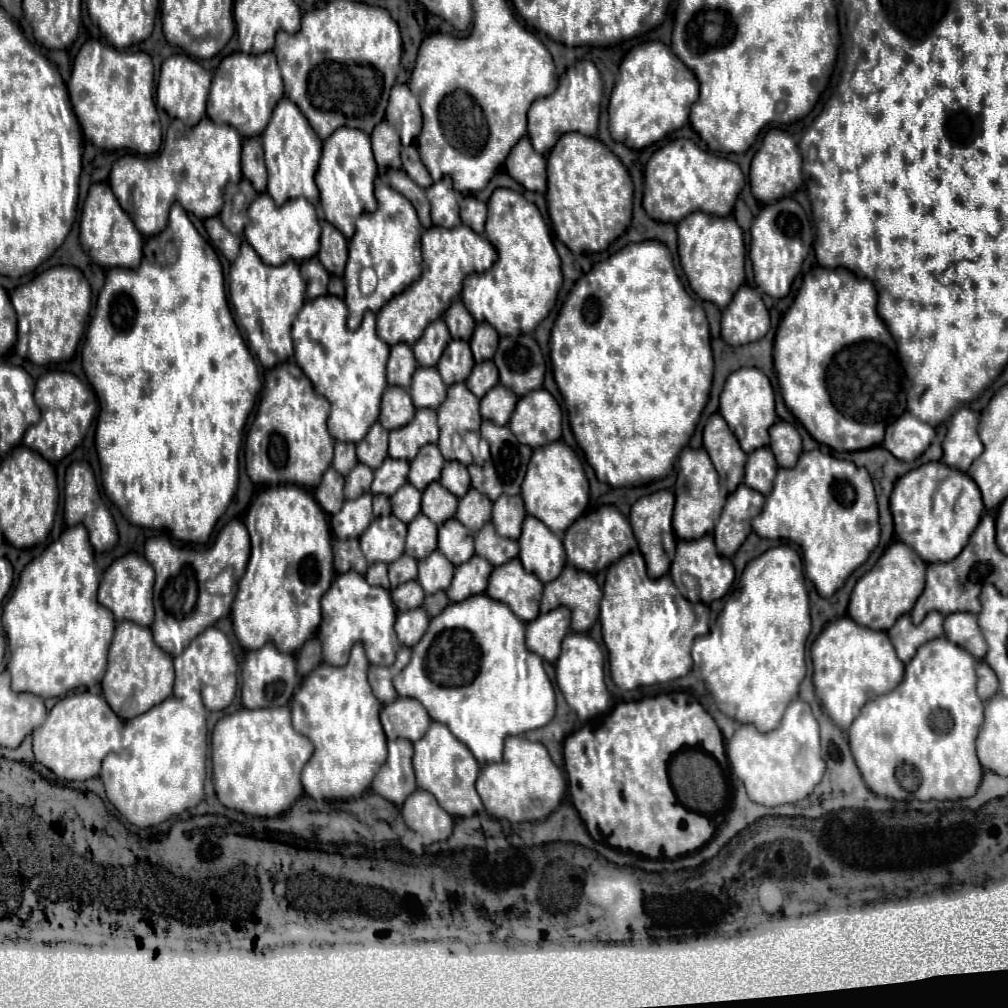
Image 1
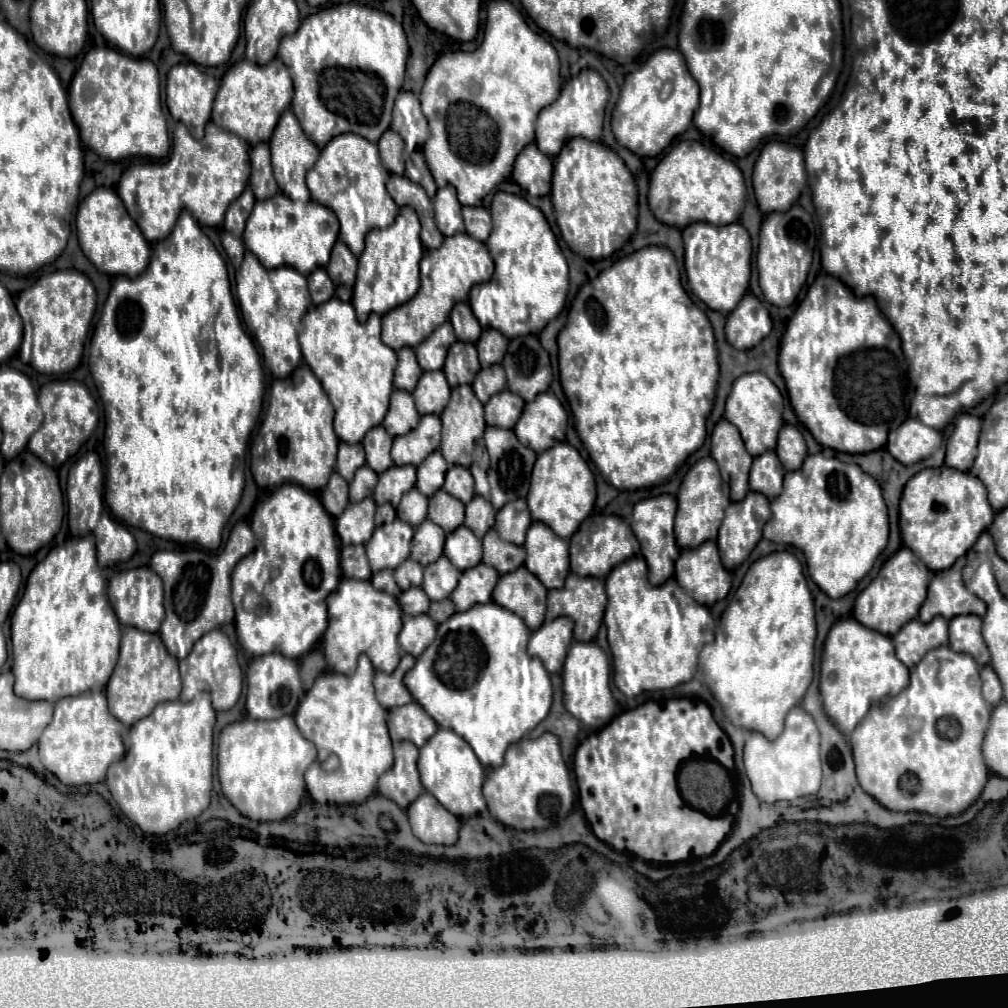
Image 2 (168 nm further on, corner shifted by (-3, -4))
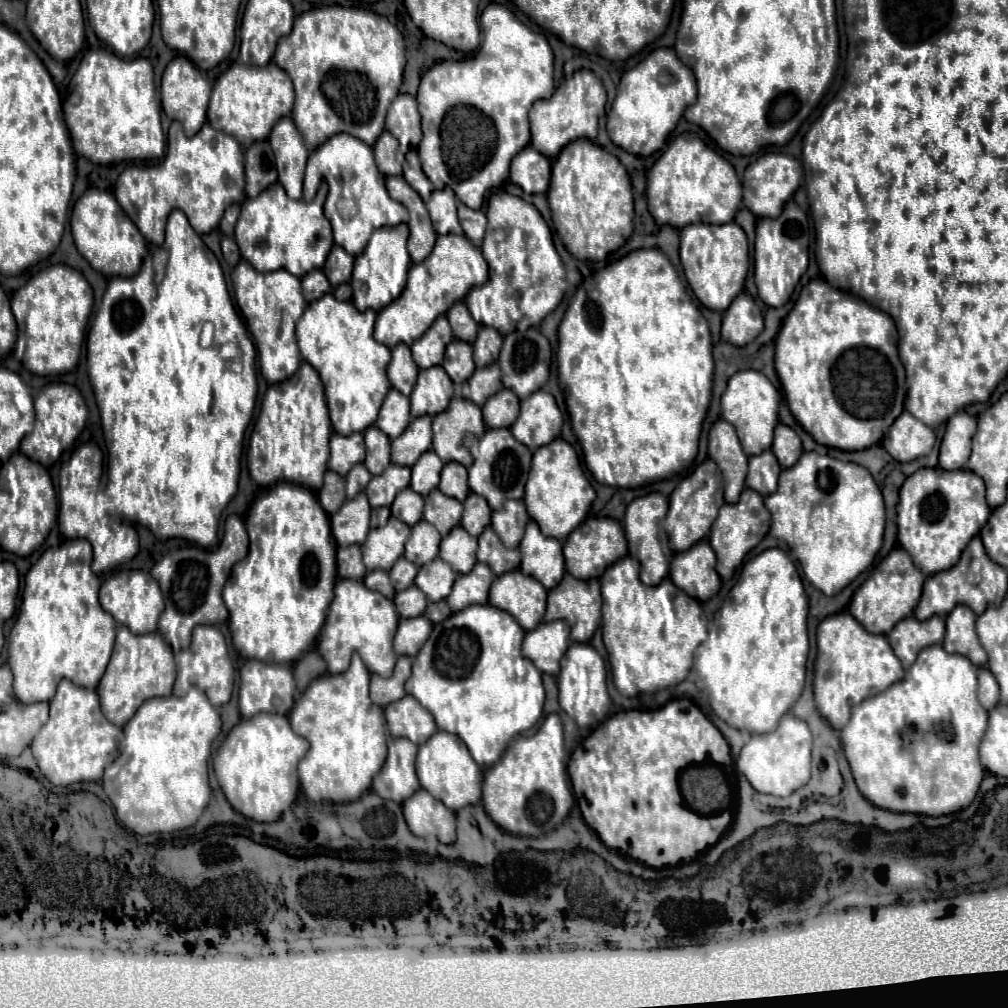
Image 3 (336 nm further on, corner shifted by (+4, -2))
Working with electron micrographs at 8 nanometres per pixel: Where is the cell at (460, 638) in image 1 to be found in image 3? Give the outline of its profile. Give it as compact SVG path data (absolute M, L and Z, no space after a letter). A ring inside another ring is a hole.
M470 605L434 625L428 641L414 657L412 675L406 681L406 693L414 695L422 703L422 707L432 713L438 729L458 735L480 767L496 763L508 741L520 731L536 725L542 717L542 673L534 667L534 663L530 663L530 659L520 653L522 639L524 629L510 613L490 605Z

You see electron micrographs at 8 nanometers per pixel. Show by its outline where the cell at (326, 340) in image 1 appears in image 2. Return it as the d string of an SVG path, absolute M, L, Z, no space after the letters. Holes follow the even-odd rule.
M333 297L325 305L311 307L309 313L303 317L299 343L303 359L313 369L335 407L337 437L345 443L359 443L369 429L381 425L381 421L385 419L385 409L389 409L389 395L393 391L393 371L397 367L397 355L381 341L381 317L377 317L377 313L371 313L369 321L359 323L353 305Z

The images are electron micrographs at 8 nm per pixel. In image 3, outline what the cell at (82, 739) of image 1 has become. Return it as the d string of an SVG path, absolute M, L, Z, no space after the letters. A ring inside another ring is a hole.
M64 679L60 681L58 691L50 701L50 719L34 737L30 749L42 775L52 785L98 781L108 763L108 757L118 751L120 735L122 729L102 715L98 693Z

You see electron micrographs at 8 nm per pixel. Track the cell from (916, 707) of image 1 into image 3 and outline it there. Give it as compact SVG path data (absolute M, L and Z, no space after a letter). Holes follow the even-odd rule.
M930 645L918 653L918 659L908 669L908 673L902 681L894 683L894 687L888 687L882 695L874 695L874 699L864 699L858 707L854 707L850 723L840 731L840 739L844 745L844 753L846 753L846 759L850 763L852 775L856 779L856 785L858 785L860 793L870 803L874 803L880 809L888 809L888 811L922 813L922 815L938 817L938 815L948 815L948 813L954 813L958 809L964 809L974 801L978 787L980 787L980 781L984 777L984 767L980 765L980 759L978 759L978 745L980 745L980 739L986 731L986 723L988 723L988 713L978 703L978 697L976 697L976 667L964 655L950 655L942 649L942 645Z

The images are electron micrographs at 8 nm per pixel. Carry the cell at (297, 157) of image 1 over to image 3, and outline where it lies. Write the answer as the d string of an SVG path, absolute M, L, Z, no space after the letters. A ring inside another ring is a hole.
M282 117L268 137L268 143L276 155L278 181L286 189L290 199L302 199L302 181L308 161L308 151L302 135L294 127L290 117Z

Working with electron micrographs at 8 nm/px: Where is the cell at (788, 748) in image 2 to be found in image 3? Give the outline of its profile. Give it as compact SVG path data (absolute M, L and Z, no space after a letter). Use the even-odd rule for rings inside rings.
M786 713L780 719L776 731L752 735L752 739L742 747L736 759L736 767L740 773L744 773L744 777L758 793L788 797L810 781L810 751L812 751L812 733L806 721L794 717L792 713Z

